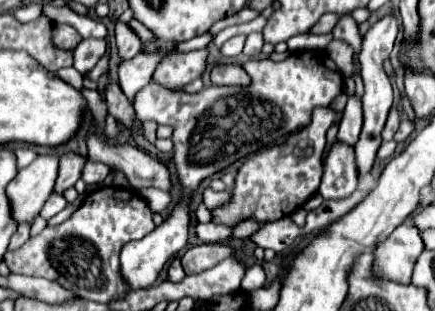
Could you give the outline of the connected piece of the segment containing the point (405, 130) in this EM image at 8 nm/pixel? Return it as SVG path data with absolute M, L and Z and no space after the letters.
M403 117L399 129L397 129L395 137L393 137L393 141L395 141L395 143L403 143L403 141L407 141L407 137L411 135L411 131L413 131L413 123L411 123L407 117Z

